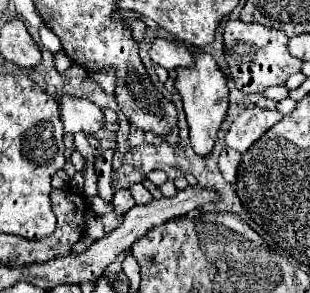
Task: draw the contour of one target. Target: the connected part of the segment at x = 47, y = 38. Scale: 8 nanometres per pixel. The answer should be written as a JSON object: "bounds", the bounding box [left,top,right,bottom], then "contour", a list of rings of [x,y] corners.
{"bounds":[39,26,61,52],"contour":[[[41,26],[39,28],[39,36],[41,36],[41,44],[51,50],[51,52],[59,52],[61,50],[61,44],[59,44],[59,38],[47,28],[47,26]]]}

